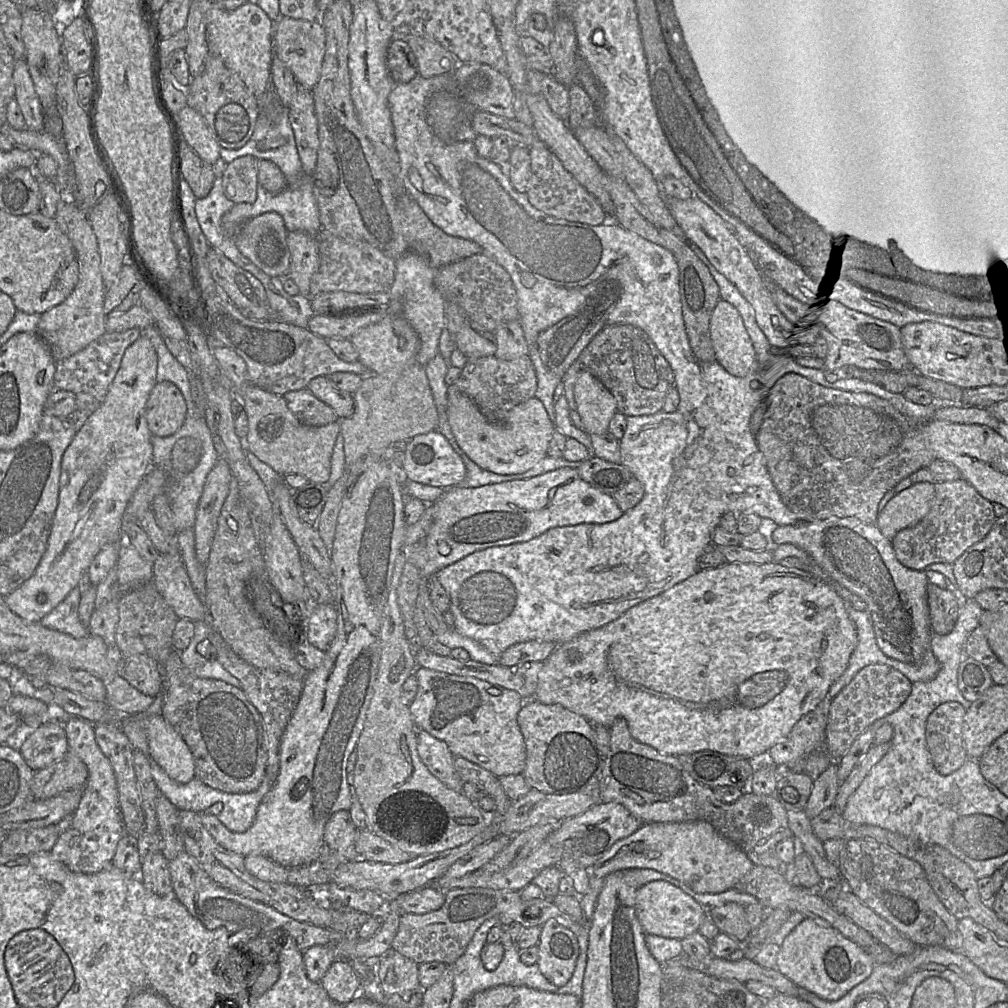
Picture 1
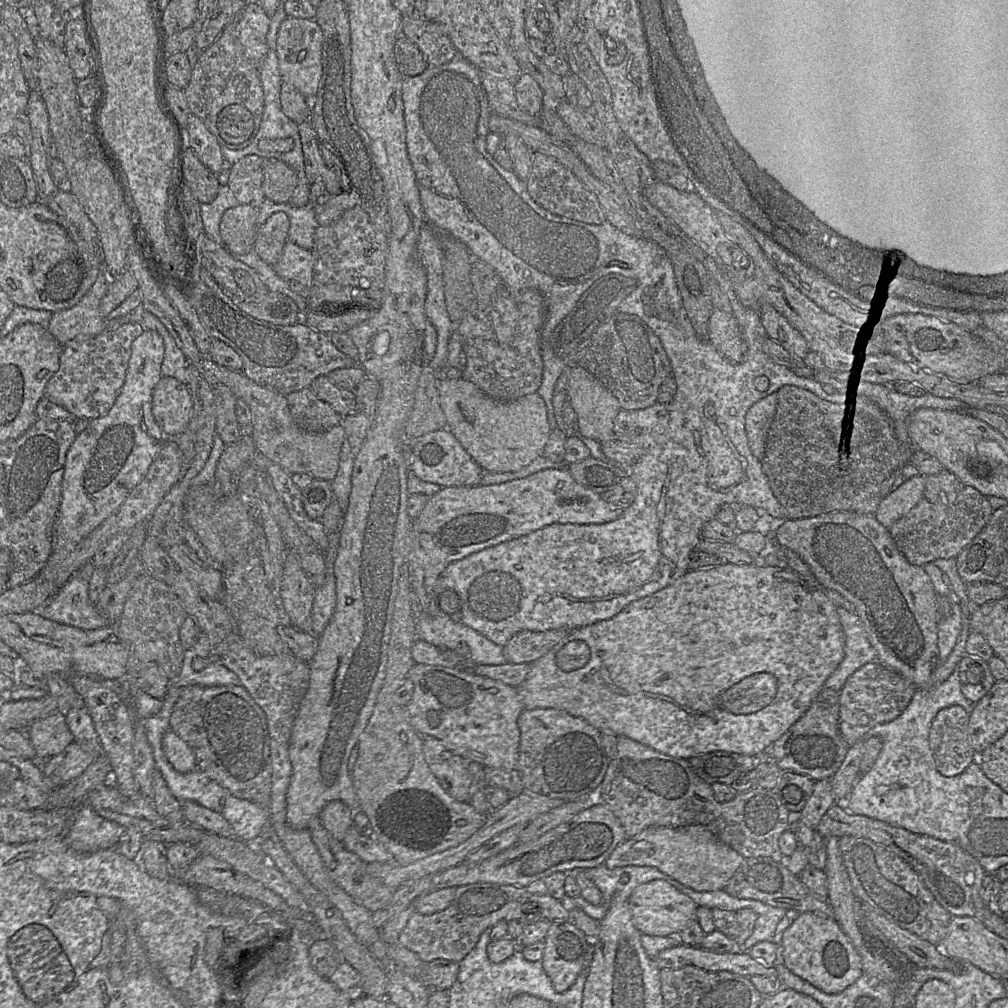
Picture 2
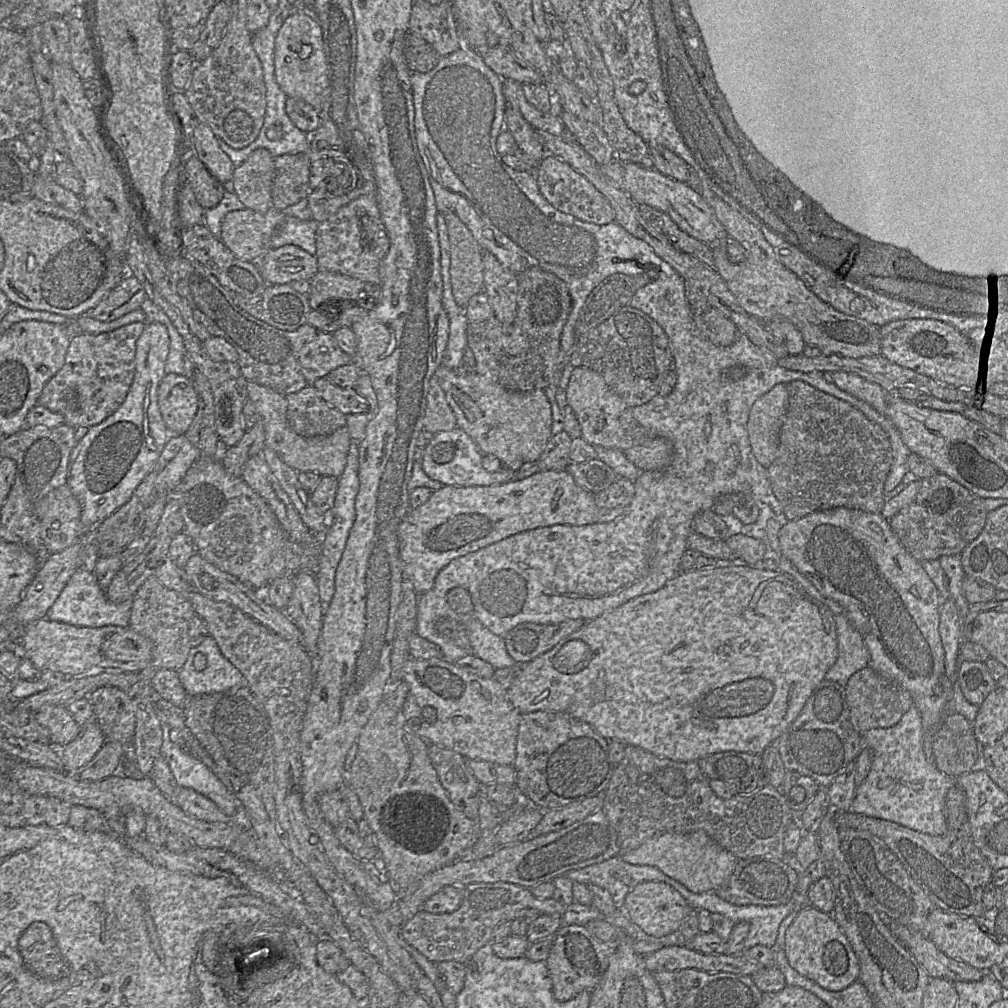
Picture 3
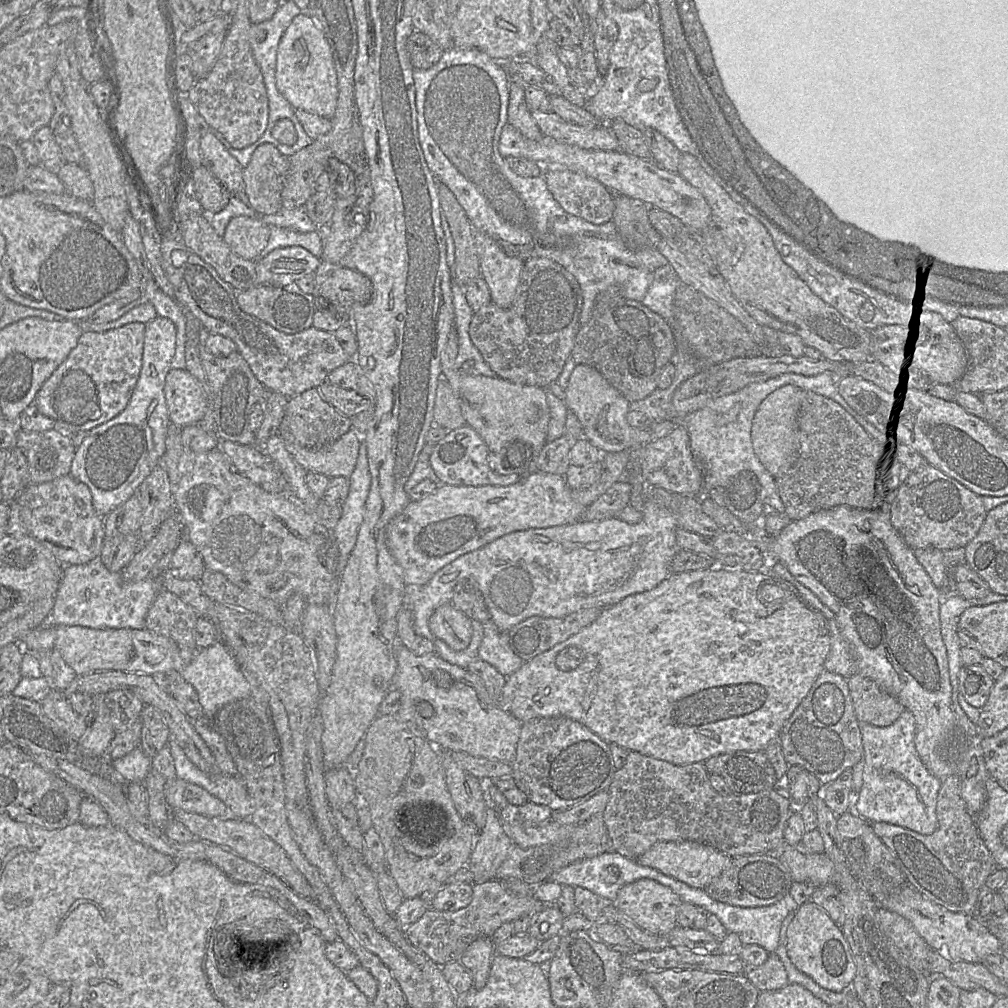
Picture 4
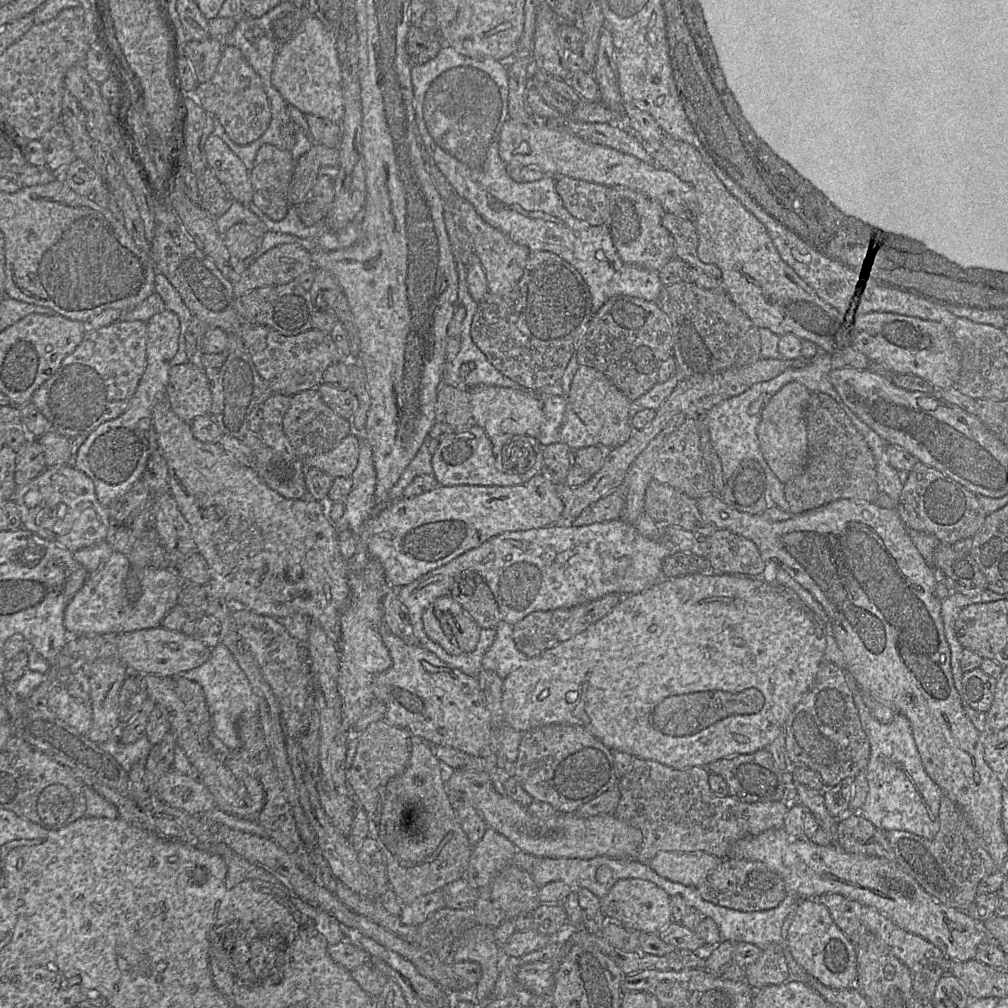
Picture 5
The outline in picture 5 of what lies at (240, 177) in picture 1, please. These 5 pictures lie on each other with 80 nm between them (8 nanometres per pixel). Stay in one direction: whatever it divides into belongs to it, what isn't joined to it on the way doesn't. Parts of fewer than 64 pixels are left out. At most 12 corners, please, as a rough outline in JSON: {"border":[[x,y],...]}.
{"border":[[271,144],[249,171],[252,202],[272,220],[289,208],[295,162]]}

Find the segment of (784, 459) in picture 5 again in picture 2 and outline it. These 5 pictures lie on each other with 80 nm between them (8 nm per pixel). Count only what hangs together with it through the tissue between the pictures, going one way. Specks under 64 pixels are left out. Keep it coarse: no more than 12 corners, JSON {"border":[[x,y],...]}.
{"border":[[773,392],[754,403],[745,429],[753,455],[762,461],[777,408]]}

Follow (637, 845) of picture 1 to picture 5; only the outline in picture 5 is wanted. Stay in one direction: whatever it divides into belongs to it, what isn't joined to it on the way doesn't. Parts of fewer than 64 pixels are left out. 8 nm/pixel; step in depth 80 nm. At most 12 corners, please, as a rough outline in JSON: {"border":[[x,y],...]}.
{"border":[[660,851],[648,864],[697,887],[722,861],[702,851]]}

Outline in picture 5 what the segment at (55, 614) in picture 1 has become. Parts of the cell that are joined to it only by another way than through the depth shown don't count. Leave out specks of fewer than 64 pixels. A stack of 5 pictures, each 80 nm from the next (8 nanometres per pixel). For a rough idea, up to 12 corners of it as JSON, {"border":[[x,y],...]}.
{"border":[[106,540],[75,551],[83,586],[64,611],[70,636],[159,627],[182,580],[170,567],[139,572]]}

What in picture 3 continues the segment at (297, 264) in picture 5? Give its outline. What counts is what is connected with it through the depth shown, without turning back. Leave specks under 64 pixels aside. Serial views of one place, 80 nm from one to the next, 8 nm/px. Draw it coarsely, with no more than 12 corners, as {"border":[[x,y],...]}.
{"border":[[293,244],[256,264],[269,285],[311,280],[315,255]]}

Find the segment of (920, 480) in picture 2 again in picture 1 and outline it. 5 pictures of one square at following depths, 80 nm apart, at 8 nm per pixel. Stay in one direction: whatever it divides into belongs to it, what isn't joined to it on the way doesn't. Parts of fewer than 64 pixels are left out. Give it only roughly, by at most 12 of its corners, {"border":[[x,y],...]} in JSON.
{"border":[[934,483],[896,493],[875,525],[892,540],[930,510]]}

